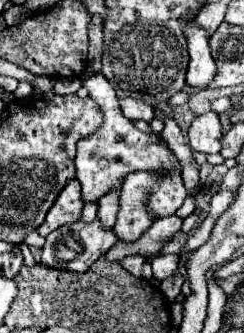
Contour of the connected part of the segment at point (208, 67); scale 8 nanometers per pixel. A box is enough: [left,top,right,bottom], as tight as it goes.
[181,21,217,89]

